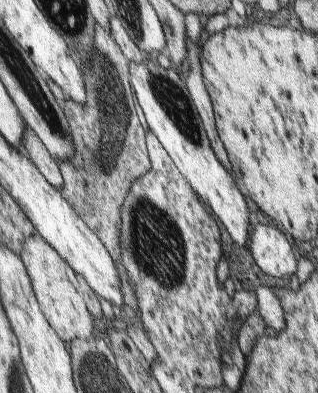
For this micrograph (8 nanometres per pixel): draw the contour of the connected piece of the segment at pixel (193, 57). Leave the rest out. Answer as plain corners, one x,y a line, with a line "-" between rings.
187,38
185,40
186,40
186,59
189,65
189,70
186,73
186,75
183,76
183,78
188,90
188,95
191,97
192,103
194,104
194,107
196,108
196,111
200,116
200,121
202,122
204,131
206,132
206,137
210,142
210,149
212,149
212,153
216,154
216,156
220,159
221,164
232,174
233,172
230,170
230,166
228,165
229,161
226,155
226,151
216,131
215,115
213,112
212,102
210,101
210,97
208,97
206,87
204,87
204,83
202,81
202,73
200,67
200,53
202,53
202,51
200,51
200,47
202,47
202,42
201,40
197,42
191,42

